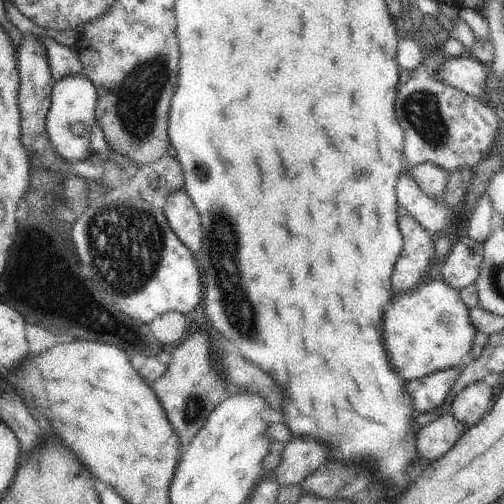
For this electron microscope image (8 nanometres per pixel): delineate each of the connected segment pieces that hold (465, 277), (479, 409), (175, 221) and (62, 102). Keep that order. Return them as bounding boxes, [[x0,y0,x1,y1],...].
[[441,237,484,290],[451,381,494,429],[163,188,202,253],[45,75,97,163]]

